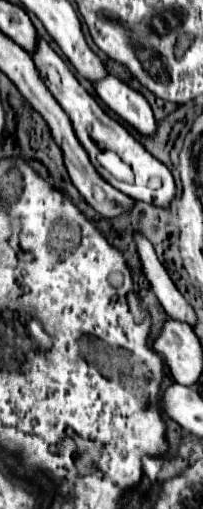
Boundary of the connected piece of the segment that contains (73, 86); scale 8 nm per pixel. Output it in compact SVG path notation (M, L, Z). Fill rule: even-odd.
M39 39L39 45L37 45L37 51L33 53L33 59L35 59L35 65L37 69L41 71L47 87L51 89L51 93L55 95L55 99L59 101L59 105L65 107L71 123L73 123L73 129L81 141L81 145L87 149L89 153L89 159L91 163L97 167L97 171L101 173L101 177L105 181L109 181L115 189L123 191L125 195L133 197L135 201L143 201L143 203L149 203L149 205L155 205L159 209L167 209L171 205L171 201L175 199L175 193L177 193L177 187L175 187L175 181L173 181L173 175L171 171L161 163L157 161L139 141L135 141L131 137L131 133L115 119L111 119L101 107L99 103L81 87L81 83L77 81L77 77L71 73L71 69L65 65L65 61L47 45L47 41ZM99 145L103 145L105 149L111 149L115 151L127 165L131 165L133 173L135 173L135 181L133 183L123 183L123 181L117 181L111 173L107 173L95 159L95 155L101 151Z

